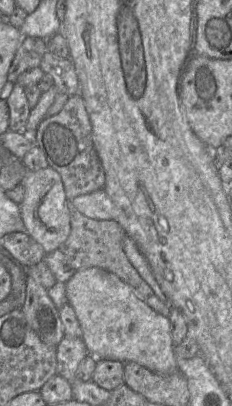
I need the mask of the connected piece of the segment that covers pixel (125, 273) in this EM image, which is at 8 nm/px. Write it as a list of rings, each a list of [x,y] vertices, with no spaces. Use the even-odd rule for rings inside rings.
[[[69,202],[69,214],[71,219],[71,232],[68,239],[59,250],[65,255],[69,265],[76,271],[87,268],[101,268],[114,273],[125,283],[130,285],[141,300],[162,316],[168,317],[170,305],[161,301],[152,288],[139,275],[127,258],[123,249],[125,230],[116,220],[95,220],[78,212]]]

